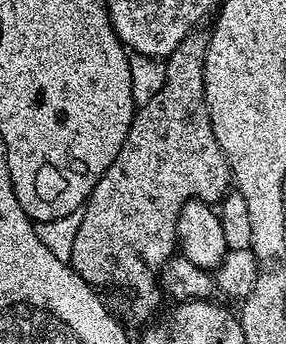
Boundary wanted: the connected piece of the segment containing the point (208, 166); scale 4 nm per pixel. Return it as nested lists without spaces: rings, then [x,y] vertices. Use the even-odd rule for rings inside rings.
[[[191,32],[164,60],[163,87],[134,112],[119,155],[115,155],[111,167],[107,167],[103,179],[99,179],[83,206],[75,247],[71,247],[68,264],[73,270],[91,286],[114,285],[117,289],[126,289],[133,296],[133,313],[137,317],[152,318],[158,312],[157,304],[163,301],[159,274],[162,265],[178,248],[177,220],[183,203],[192,200],[217,203],[231,189],[229,164],[215,139],[205,102],[203,71],[207,45],[208,36],[204,32]]]

